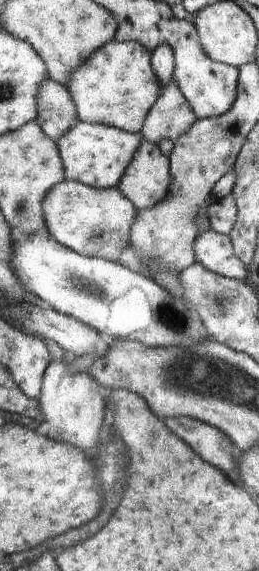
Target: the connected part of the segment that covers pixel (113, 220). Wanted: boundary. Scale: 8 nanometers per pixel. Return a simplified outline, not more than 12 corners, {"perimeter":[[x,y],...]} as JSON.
{"perimeter":[[63,180],[46,230],[80,255],[122,262],[137,207],[117,188]]}

